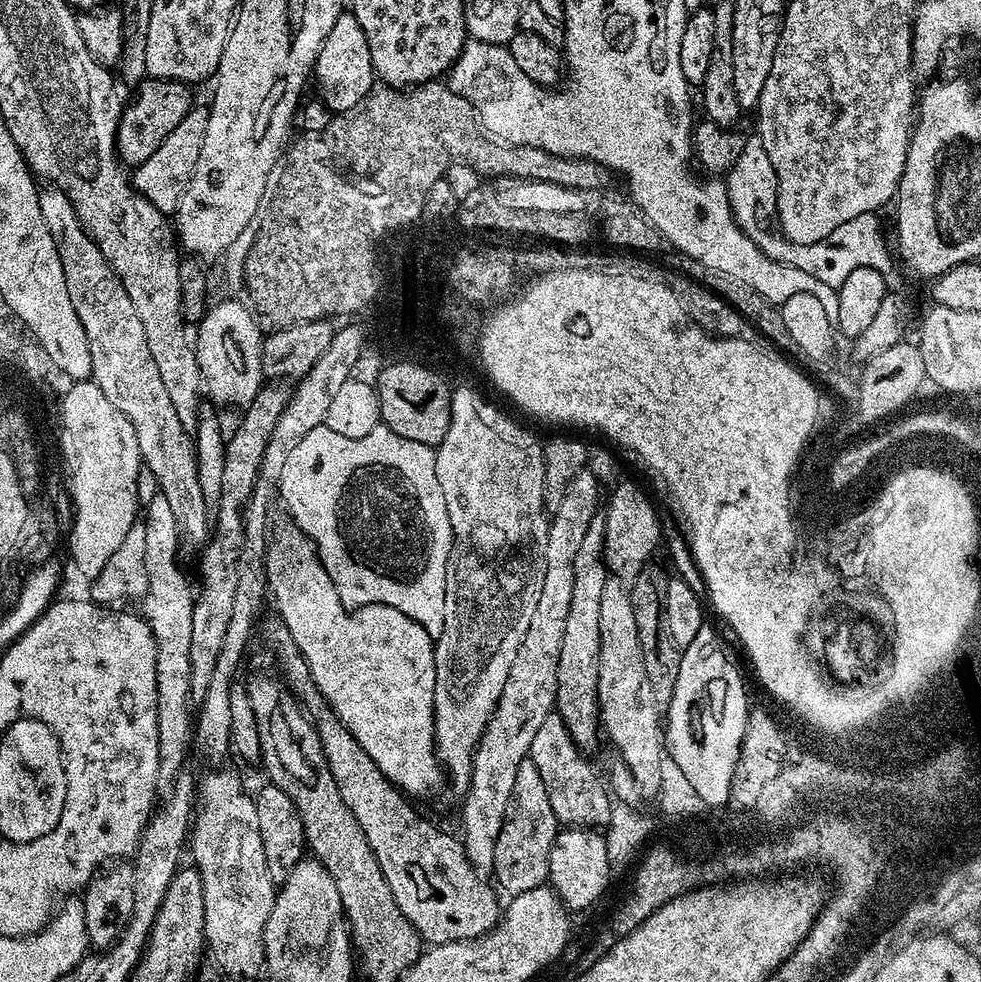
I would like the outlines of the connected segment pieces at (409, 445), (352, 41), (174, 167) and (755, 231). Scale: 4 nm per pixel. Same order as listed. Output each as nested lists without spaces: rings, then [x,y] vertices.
[[[323,426],[310,430],[302,442],[287,455],[286,466],[282,469],[279,488],[279,499],[284,500],[288,512],[292,515],[291,523],[299,528],[316,546],[322,566],[338,594],[341,604],[351,610],[367,604],[385,604],[394,610],[400,610],[414,622],[418,622],[432,637],[442,634],[444,621],[444,587],[446,586],[446,562],[452,549],[452,531],[450,518],[446,514],[446,500],[442,498],[442,488],[438,486],[436,473],[436,450],[431,444],[410,442],[410,438],[402,438],[398,434],[385,431],[384,436],[373,434],[362,438],[346,438],[342,434],[334,434],[334,430]]]
[[[341,11],[337,21],[326,34],[318,58],[315,60],[312,76],[317,80],[321,90],[318,92],[319,99],[334,114],[353,109],[372,91],[376,75],[373,63],[370,61],[370,48],[366,43],[362,26],[358,25],[358,20],[354,18],[351,11]]]
[[[204,106],[193,107],[191,112],[170,130],[166,142],[146,158],[146,162],[135,165],[131,173],[130,180],[135,191],[146,197],[159,212],[165,214],[175,213],[178,202],[182,198],[182,190],[186,182],[190,182],[190,174],[194,172],[194,162],[198,162],[198,150],[201,149],[202,138],[206,132],[206,122],[208,121],[208,110]]]
[[[752,134],[745,139],[742,154],[738,154],[738,162],[734,162],[732,169],[726,173],[726,183],[732,216],[736,225],[750,238],[750,242],[760,244],[766,233],[770,236],[777,235],[778,182],[770,154],[766,154],[766,146],[762,146],[759,135]]]

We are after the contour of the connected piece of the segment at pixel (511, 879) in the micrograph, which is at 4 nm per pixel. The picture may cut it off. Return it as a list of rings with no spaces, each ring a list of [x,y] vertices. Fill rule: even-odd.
[[[526,759],[522,766],[518,766],[514,790],[510,790],[510,802],[506,806],[506,818],[502,822],[502,830],[498,830],[498,840],[494,842],[491,875],[496,876],[495,883],[501,889],[504,887],[509,897],[545,887],[550,870],[550,846],[554,846],[557,831],[558,821],[546,794],[546,785],[538,775],[538,766]]]

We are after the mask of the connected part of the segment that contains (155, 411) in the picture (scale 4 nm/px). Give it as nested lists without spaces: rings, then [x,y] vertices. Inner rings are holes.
[[[55,186],[45,187],[40,193],[40,205],[42,218],[46,218],[46,226],[62,262],[70,306],[74,306],[82,330],[86,330],[92,367],[90,379],[118,410],[122,410],[122,414],[126,414],[130,426],[134,426],[134,438],[138,440],[143,467],[154,474],[159,495],[170,502],[179,539],[199,549],[207,544],[210,535],[210,509],[198,482],[193,443],[178,422],[174,406],[170,406],[170,396],[162,386],[162,378],[158,378],[158,368],[150,358],[142,334],[142,322],[138,322],[134,306],[116,277],[116,271],[105,262],[98,246],[80,225],[68,195]]]

